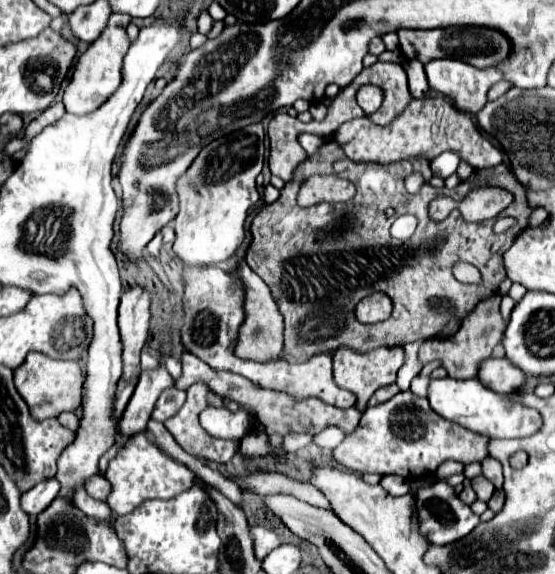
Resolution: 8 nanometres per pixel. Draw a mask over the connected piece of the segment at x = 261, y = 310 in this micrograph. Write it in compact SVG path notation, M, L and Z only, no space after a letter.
M246 262L240 264L240 268L236 270L236 274L240 276L240 280L244 282L244 290L246 290L246 300L244 300L244 308L246 308L246 320L240 328L240 338L236 344L236 354L240 358L252 358L256 362L266 362L268 358L276 358L282 352L282 314L270 294L270 288L262 282L260 276L256 276Z

